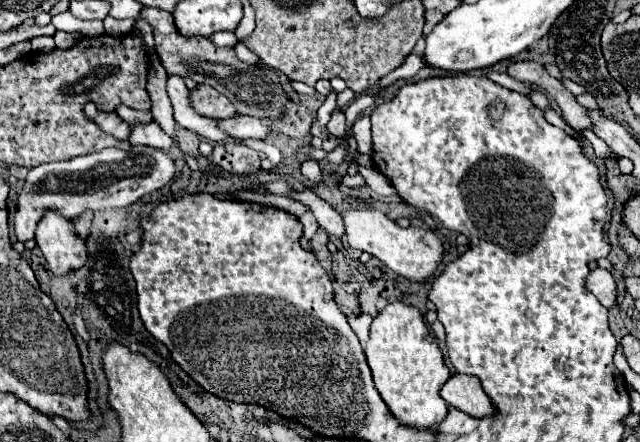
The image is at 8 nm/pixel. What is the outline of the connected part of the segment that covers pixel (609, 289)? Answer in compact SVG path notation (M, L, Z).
M603 268L591 270L591 274L587 278L587 288L597 296L597 300L605 308L613 308L615 306L617 284L615 284L615 278L607 270L603 270Z

